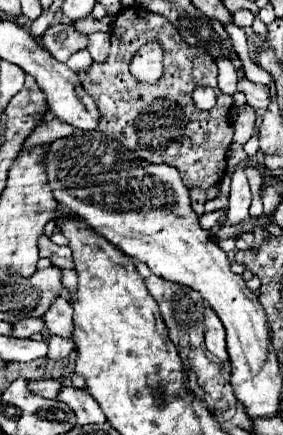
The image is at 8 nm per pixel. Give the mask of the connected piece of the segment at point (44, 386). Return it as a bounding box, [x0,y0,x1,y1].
[29,378,63,398]

